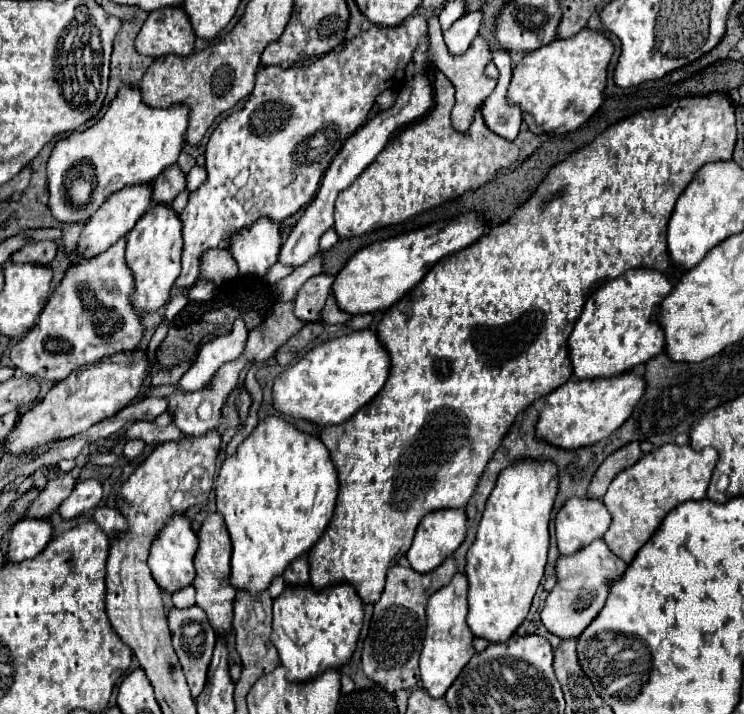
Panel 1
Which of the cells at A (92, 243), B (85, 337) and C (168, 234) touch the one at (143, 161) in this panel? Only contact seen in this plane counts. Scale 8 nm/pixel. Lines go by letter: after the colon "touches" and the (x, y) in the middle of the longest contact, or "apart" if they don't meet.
A: touches (113, 193)
B: apart
C: apart

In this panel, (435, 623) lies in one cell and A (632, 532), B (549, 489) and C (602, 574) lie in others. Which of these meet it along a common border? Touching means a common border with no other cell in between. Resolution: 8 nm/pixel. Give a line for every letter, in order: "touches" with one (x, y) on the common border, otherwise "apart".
A: apart
B: touches (467, 605)
C: apart

